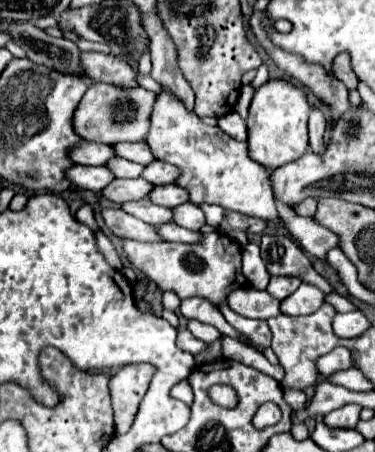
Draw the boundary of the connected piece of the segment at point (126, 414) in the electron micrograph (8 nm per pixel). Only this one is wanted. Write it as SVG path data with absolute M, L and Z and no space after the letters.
M130 364L112 376L110 394L118 434L126 434L130 430L154 372L156 368L152 364Z

